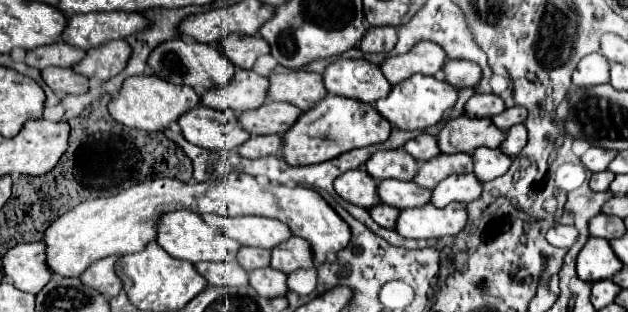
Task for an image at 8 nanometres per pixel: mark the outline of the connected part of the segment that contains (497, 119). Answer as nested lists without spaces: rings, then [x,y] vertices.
[[[511,107],[511,109],[505,109],[501,115],[495,115],[491,117],[491,121],[501,129],[501,131],[507,131],[509,127],[517,125],[517,123],[523,123],[527,119],[527,109],[525,107]]]

